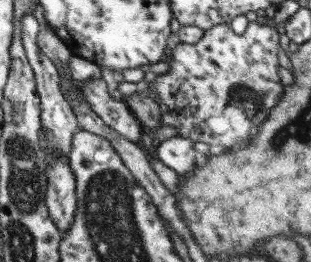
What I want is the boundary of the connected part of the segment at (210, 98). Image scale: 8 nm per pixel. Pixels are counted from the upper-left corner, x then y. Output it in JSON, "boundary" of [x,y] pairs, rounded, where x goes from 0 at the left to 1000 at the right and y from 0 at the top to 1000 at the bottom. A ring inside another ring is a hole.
{"boundary":[[[826,80],[797,84],[797,99],[781,130],[759,130],[736,92],[704,92],[685,99],[656,122],[650,153],[624,168],[576,164],[550,172],[553,214],[534,225],[547,263],[531,282],[508,282],[495,313],[482,328],[482,355],[495,363],[508,408],[514,408],[514,431],[521,431],[521,469],[547,481],[563,481],[569,496],[569,519],[598,523],[617,531],[624,542],[659,542],[682,557],[691,573],[768,557],[791,550],[830,511],[830,481],[868,443],[868,420],[900,389],[907,359],[913,359],[916,328],[907,324],[900,282],[894,282],[894,179],[900,179],[900,137],[894,118],[862,95],[842,95]]]}

